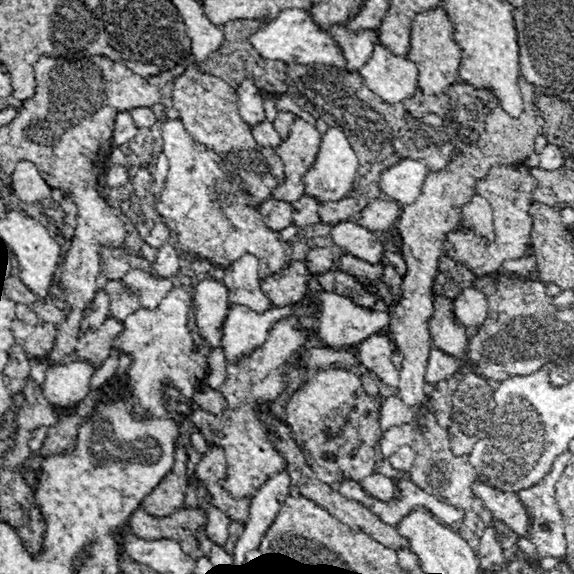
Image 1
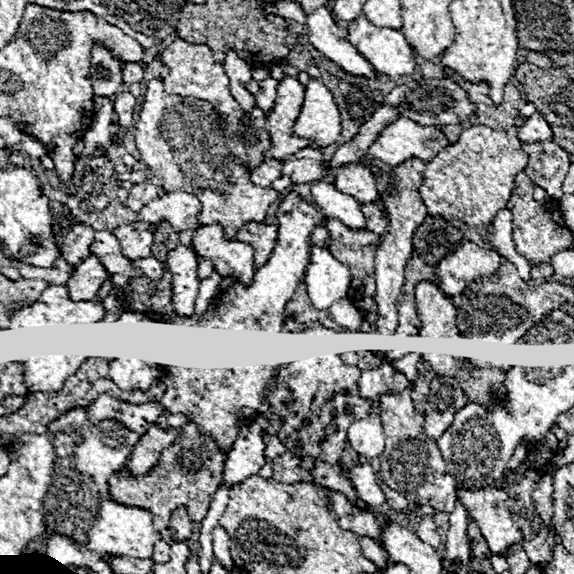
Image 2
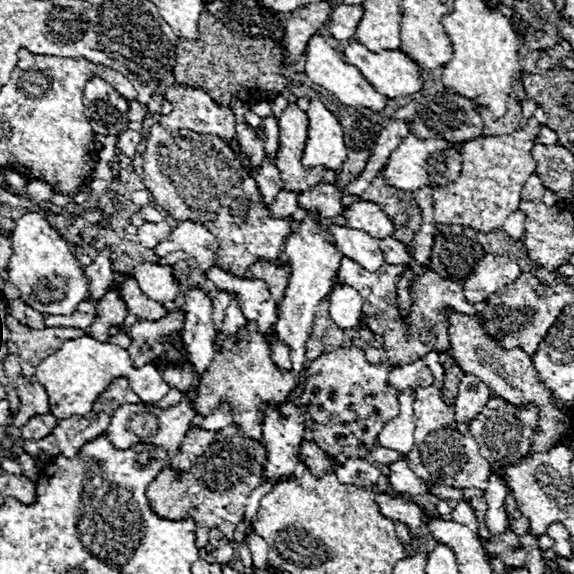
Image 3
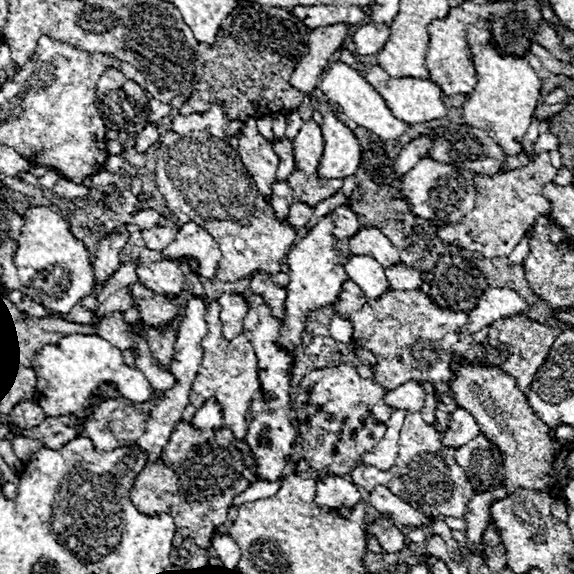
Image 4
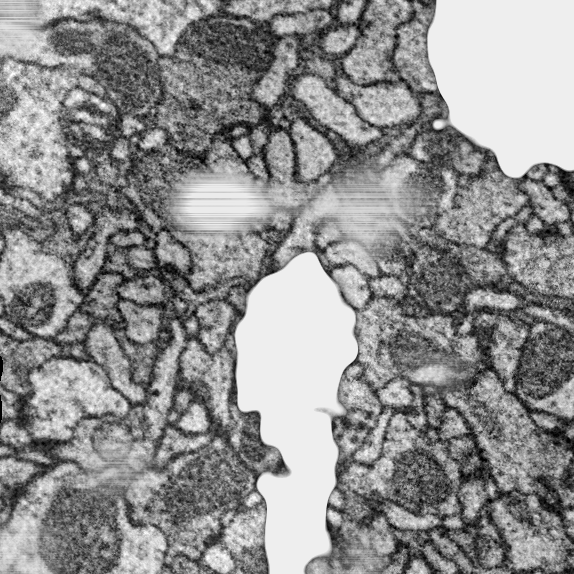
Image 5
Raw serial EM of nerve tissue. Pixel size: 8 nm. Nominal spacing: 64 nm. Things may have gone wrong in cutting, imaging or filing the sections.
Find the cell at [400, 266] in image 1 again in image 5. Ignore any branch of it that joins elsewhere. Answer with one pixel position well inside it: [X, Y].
[385, 286]

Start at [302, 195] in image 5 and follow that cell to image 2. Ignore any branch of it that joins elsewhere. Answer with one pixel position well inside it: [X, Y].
[291, 93]

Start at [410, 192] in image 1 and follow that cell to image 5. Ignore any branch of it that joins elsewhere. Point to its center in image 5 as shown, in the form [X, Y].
[418, 192]

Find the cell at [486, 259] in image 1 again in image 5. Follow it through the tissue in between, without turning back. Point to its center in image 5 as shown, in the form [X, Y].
[483, 201]

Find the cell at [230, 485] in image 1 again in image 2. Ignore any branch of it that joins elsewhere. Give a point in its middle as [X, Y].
[215, 390]

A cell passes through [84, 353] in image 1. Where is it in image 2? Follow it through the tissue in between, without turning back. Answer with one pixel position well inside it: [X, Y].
[87, 280]

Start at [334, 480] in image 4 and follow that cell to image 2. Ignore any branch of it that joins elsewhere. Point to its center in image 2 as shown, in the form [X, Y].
[326, 476]

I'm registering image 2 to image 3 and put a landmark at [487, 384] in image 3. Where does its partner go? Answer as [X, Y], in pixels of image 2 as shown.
[462, 395]

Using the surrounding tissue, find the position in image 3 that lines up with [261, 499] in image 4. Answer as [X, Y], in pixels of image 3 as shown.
[282, 487]

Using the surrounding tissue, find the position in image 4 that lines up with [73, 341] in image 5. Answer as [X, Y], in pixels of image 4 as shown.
[93, 321]

